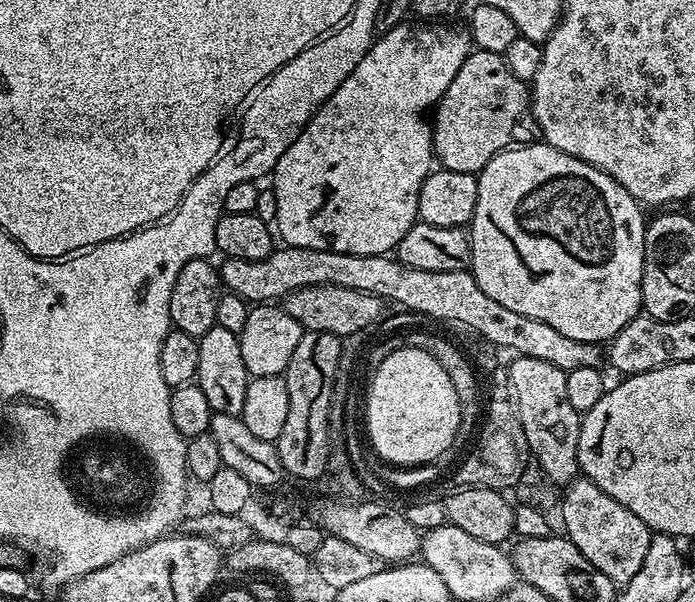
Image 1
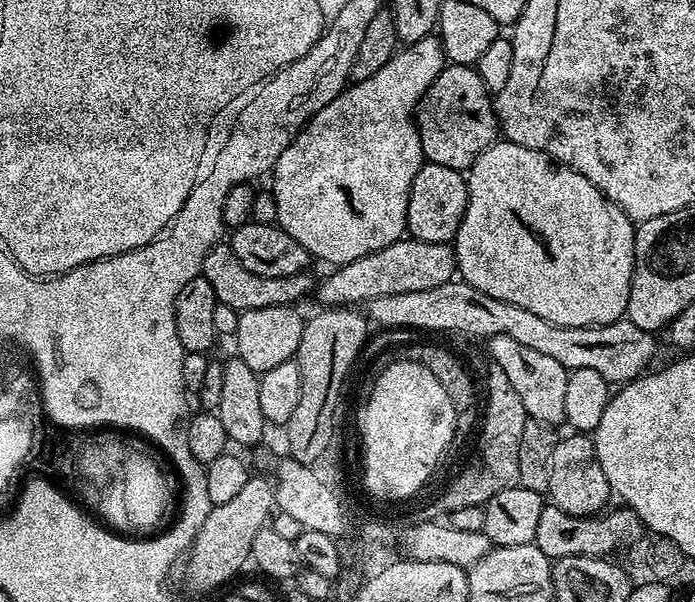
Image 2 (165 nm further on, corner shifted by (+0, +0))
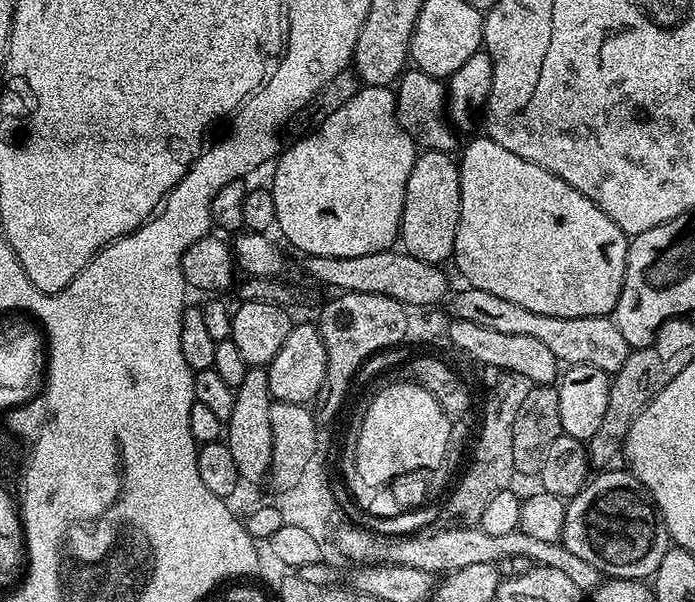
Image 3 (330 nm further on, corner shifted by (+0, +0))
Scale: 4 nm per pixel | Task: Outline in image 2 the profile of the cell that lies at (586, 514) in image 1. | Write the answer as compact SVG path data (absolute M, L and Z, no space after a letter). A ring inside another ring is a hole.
M588 434L568 435L572 436L561 435L554 446L546 496L551 504L558 506L558 510L566 510L566 514L595 516L609 507L612 487L606 482L606 474L602 474L593 437Z

